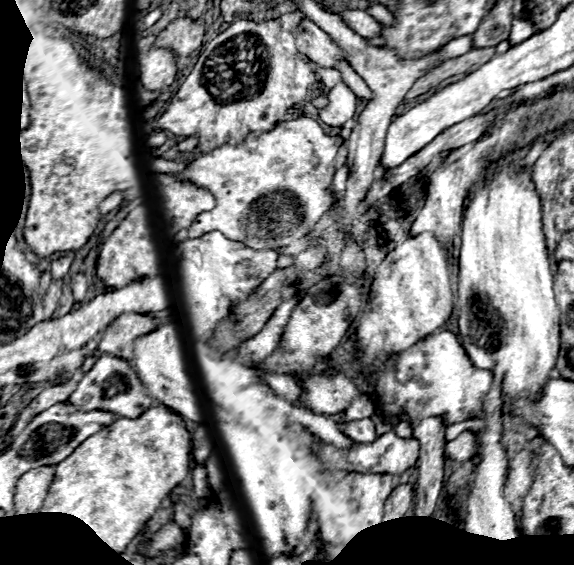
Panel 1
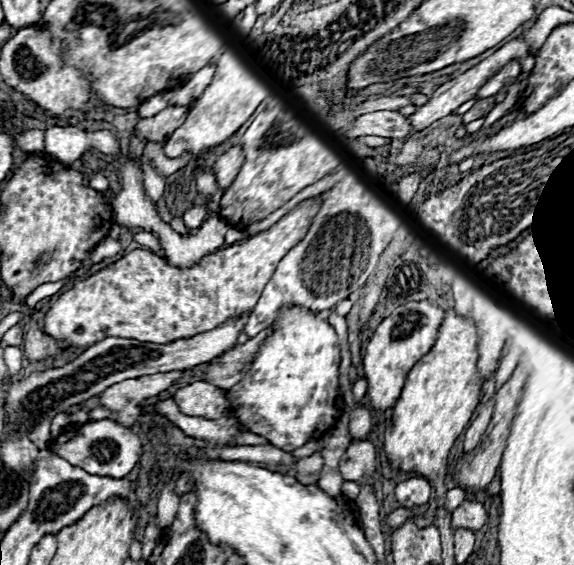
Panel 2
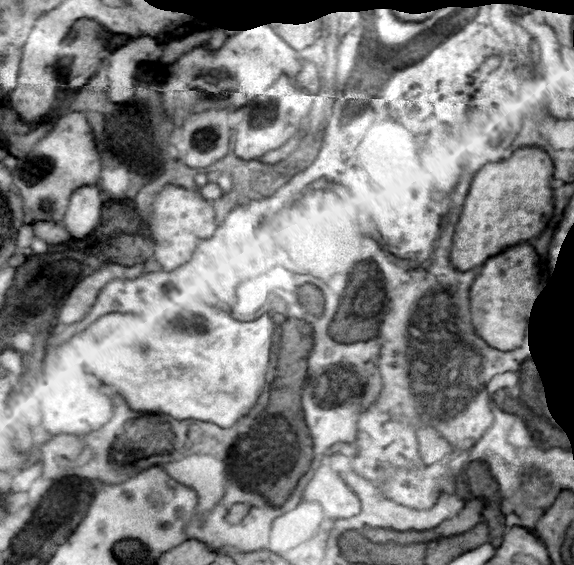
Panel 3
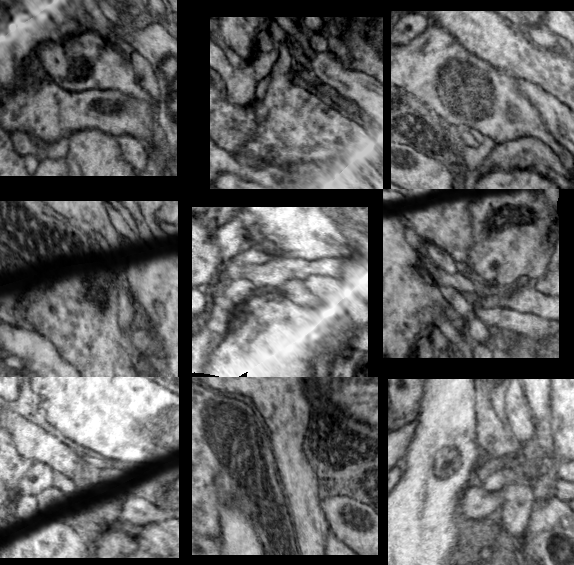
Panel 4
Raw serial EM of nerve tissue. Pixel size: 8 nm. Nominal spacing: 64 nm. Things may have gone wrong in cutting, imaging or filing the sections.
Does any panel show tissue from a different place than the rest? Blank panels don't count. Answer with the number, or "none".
3

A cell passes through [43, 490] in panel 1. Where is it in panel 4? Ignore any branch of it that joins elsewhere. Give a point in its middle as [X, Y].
[133, 151]

